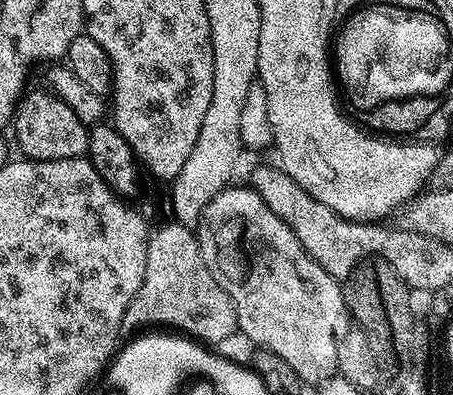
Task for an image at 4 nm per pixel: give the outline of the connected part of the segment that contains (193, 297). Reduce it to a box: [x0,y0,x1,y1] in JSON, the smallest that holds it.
[123,222,239,346]

